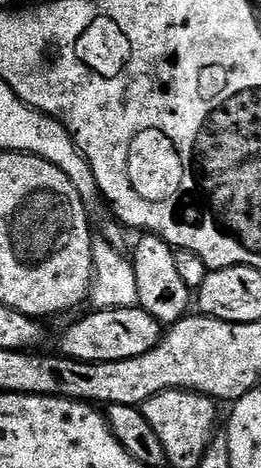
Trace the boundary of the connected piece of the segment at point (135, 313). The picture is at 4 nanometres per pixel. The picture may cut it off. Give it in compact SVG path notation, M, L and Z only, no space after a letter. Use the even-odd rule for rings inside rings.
M138 306L113 308L112 310L92 309L90 313L85 315L80 322L73 323L60 336L58 353L62 357L82 362L133 360L133 356L141 356L159 343L160 322L153 316L149 316L149 312L140 310Z

